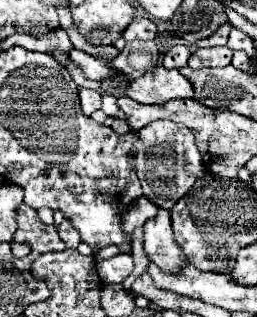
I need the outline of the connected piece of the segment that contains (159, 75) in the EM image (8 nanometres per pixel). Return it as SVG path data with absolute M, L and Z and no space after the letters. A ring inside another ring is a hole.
M160 66L141 78L130 80L126 96L139 104L163 104L169 100L191 98L193 86L179 70Z

